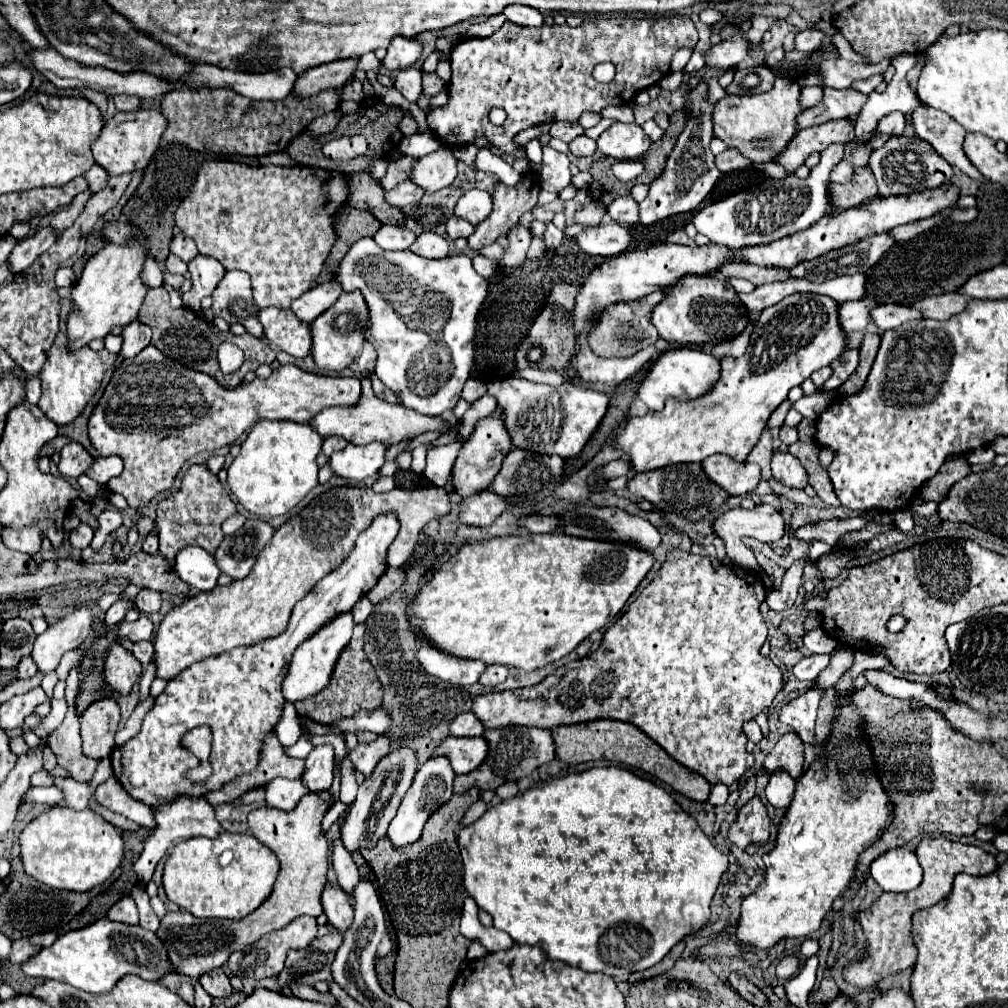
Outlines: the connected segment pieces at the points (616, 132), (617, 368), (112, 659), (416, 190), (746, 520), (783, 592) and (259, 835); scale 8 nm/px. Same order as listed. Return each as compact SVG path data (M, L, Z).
M615 122L597 138L597 148L615 160L637 160L649 150L649 146L651 140L637 124Z
M587 327L577 339L579 354L575 356L577 362L577 374L583 382L605 382L609 386L621 384L623 380L631 378L643 364L657 355L655 345L645 350L639 350L637 354L629 358L599 358L591 352L588 344L589 328Z
M113 642L105 656L103 676L113 690L127 696L133 684L141 676L141 662L129 650L125 650L119 642Z
M411 180L409 182L401 182L399 186L395 186L393 190L385 192L385 200L391 204L391 206L397 206L397 208L403 208L407 204L413 204L413 202L419 202L423 196L423 188L419 188L417 184L413 184Z
M759 504L755 506L753 510L743 510L743 508L733 508L729 512L723 512L717 516L717 520L713 520L713 532L725 542L725 550L727 550L727 556L733 564L737 566L743 566L743 568L751 568L751 570L759 570L759 564L753 556L751 550L747 550L747 546L743 546L743 536L751 536L751 538L757 538L761 542L777 542L783 538L785 534L785 522L781 518L781 514L777 510L773 510L771 506L767 504Z
M797 560L783 576L783 582L777 588L767 588L767 606L781 612L787 610L789 606L793 606L795 598L797 598L797 590L803 582L803 566L807 564L807 560Z
M331 790L307 792L307 796L303 796L303 800L299 800L299 804L289 812L265 806L249 814L251 834L269 850L273 850L273 854L279 860L279 876L273 884L273 892L257 910L253 910L241 920L195 918L185 910L167 912L167 916L161 920L157 934L167 948L169 960L177 974L185 974L197 980L201 974L223 966L231 952L245 948L247 944L253 944L267 932L279 930L299 916L307 914L317 918L323 912L321 894L329 870L329 842L325 838L321 822L331 804Z

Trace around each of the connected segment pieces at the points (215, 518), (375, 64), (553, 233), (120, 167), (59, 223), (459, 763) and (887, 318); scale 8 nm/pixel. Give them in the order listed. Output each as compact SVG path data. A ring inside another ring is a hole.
M195 464L187 470L179 492L169 496L157 506L157 532L159 532L159 552L167 560L175 560L177 552L187 546L201 546L207 552L215 552L223 540L221 524L225 518L237 512L235 500L229 490L223 488L217 474L213 474L207 466Z
M369 52L369 54L363 54L361 58L359 58L359 70L379 70L383 64L381 64L381 60L377 60L377 56L373 54L373 52Z
M547 222L547 232L545 232L547 248L557 248L563 242L563 238L565 238L565 234L559 228L555 228L553 222Z
M139 108L135 112L133 110L131 112L117 112L109 122L105 122L101 136L93 142L93 146L91 146L93 158L111 176L143 170L149 164L149 160L153 158L153 154L159 146L159 138L163 136L165 128L167 128L167 120L157 110Z
M91 190L81 192L79 196L75 196L75 200L73 200L67 208L63 208L61 212L57 212L57 214L53 216L51 224L53 224L55 228L59 228L59 232L67 230L67 228L75 222L75 218L83 212L83 208L85 208L85 204L87 204L87 200L89 200L91 196L93 196L93 192L91 192Z
M447 736L445 740L441 740L441 744L435 746L431 758L447 756L455 774L467 774L485 760L487 752L489 748L483 736L473 736L473 738Z
M883 304L871 310L871 316L875 320L875 324L881 328L881 332L889 330L889 328L897 328L903 322L915 320L915 318L923 318L923 314L913 308L913 306L901 306L901 304Z

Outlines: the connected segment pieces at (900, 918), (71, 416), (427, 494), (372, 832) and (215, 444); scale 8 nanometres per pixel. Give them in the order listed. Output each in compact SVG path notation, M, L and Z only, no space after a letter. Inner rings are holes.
M943 836L923 838L919 842L915 854L919 858L919 864L923 866L923 882L919 884L919 888L915 888L907 894L881 894L871 904L869 910L861 910L853 916L863 928L867 954L859 960L849 962L849 966L843 970L843 980L857 988L869 988L869 986L881 982L885 976L897 974L915 964L917 950L915 950L913 938L911 938L911 916L917 910L929 908L929 906L937 904L939 900L945 900L953 888L953 878L959 872L983 876L983 874L995 872L999 866L993 854L989 854L977 846L967 846L961 842L947 840Z
M61 298L59 308L61 308L61 312L59 312L61 314L61 318L59 318L59 330L61 332L55 338L55 344L51 346L51 352L47 354L47 364L43 364L43 370L39 372L41 388L43 388L43 394L39 398L39 408L57 426L63 426L63 424L73 422L83 412L87 402L99 390L105 372L117 360L117 354L111 354L105 348L95 352L89 346L79 348L79 352L67 352L67 330L65 330L65 326L67 326L67 316L71 314L71 298Z
M345 486L327 490L275 532L247 578L235 580L231 586L217 586L211 592L199 592L169 610L153 638L157 678L171 680L195 662L219 656L235 646L251 646L279 636L287 628L293 606L305 598L323 576L343 564L357 536L375 516L387 512L397 516L401 530L389 547L386 560L388 566L401 568L409 562L423 526L433 518L443 518L449 508L447 490L441 486L417 490L395 488L385 494L377 494L371 488Z
M403 746L403 748L387 754L377 764L373 774L365 778L365 782L359 786L355 802L349 806L349 812L345 816L343 826L341 826L341 842L349 852L355 852L361 848L373 848L373 844L385 836L387 826L393 820L403 794L411 786L415 772L417 772L415 752L411 748Z
M153 344L141 350L135 358L127 358L115 370L111 382L107 384L99 404L89 418L89 438L99 454L115 454L123 458L123 472L109 480L107 492L121 494L131 508L143 508L153 496L169 490L179 468L199 452L215 452L225 446L235 444L235 440L261 418L267 420L293 420L309 422L325 408L343 406L351 408L359 402L361 380L355 376L319 376L303 372L293 364L285 364L275 370L269 378L255 378L253 382L239 384L235 388L223 388L215 378L175 364L175 360L163 356Z

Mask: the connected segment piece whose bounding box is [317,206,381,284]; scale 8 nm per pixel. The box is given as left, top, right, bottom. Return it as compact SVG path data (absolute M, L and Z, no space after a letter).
M345 206L335 222L335 232L337 232L337 242L329 254L329 258L325 260L323 272L329 272L327 278L317 278L317 282L329 282L333 280L333 276L337 274L337 268L343 260L343 256L347 254L347 250L351 248L351 244L355 244L359 238L365 236L373 236L377 230L381 228L381 222L371 216L371 212L363 212L351 206Z

